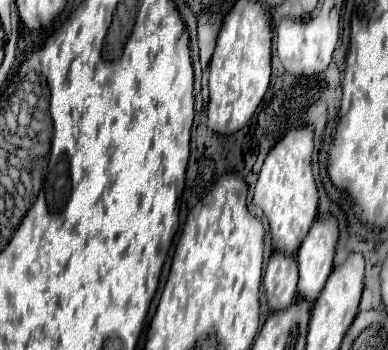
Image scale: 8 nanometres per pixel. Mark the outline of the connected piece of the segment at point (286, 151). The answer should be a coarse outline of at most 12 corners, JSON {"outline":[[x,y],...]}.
{"outline":[[313,126],[267,154],[253,202],[275,250],[295,254],[317,218]]}

